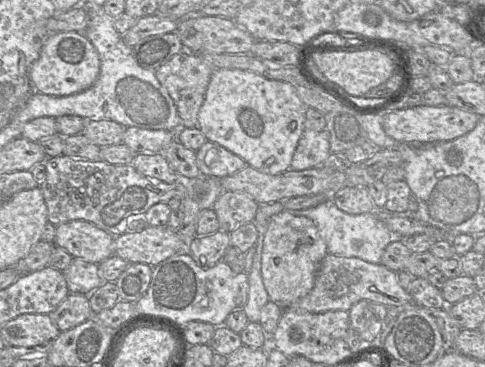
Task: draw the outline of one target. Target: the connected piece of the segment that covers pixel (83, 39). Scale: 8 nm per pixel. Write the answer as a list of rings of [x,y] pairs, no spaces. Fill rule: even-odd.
[[[59,32],[44,43],[39,57],[29,70],[33,92],[51,96],[68,96],[91,87],[100,73],[98,53],[83,32]]]

